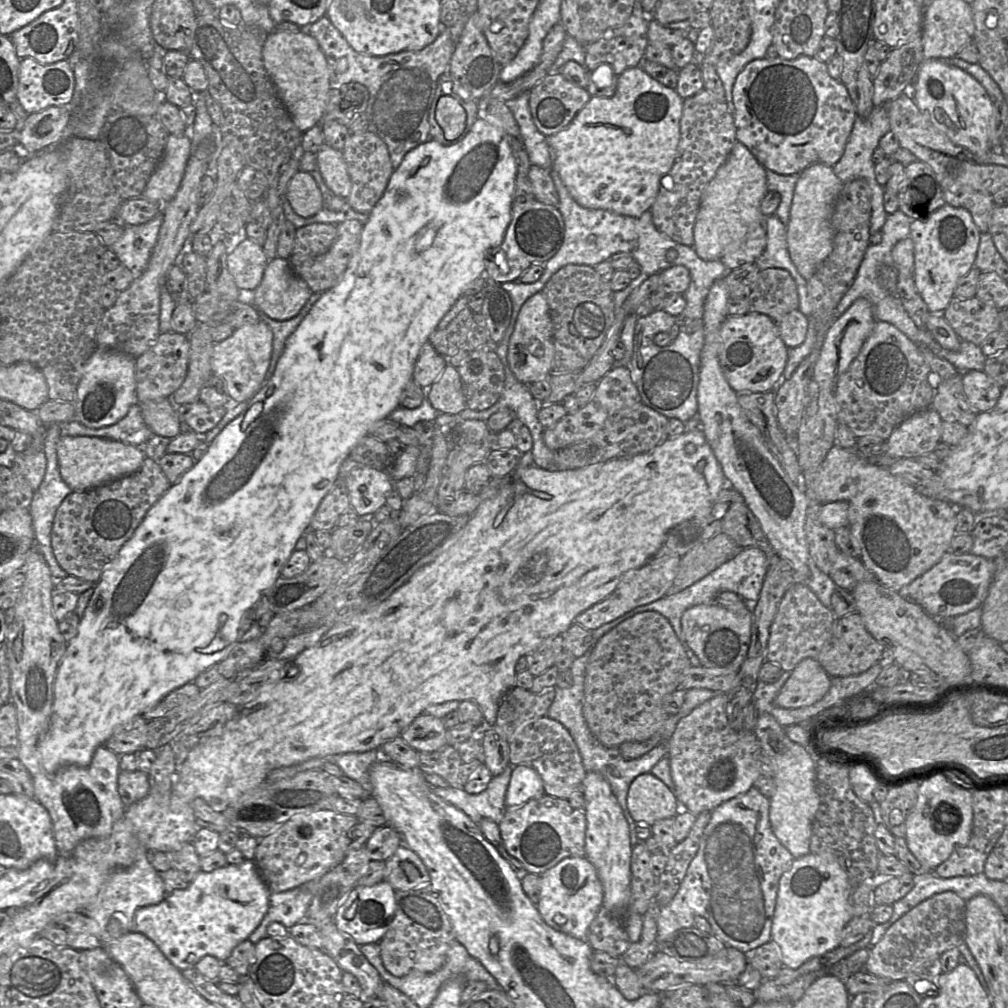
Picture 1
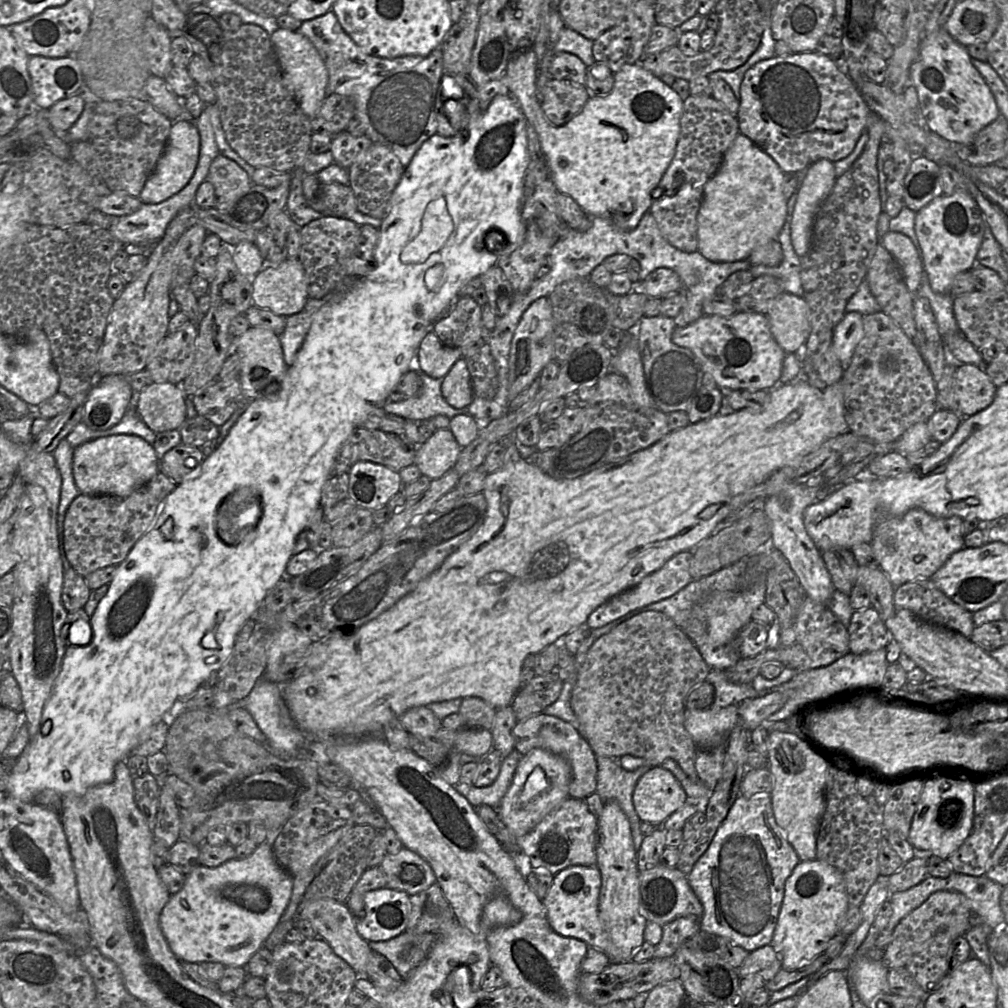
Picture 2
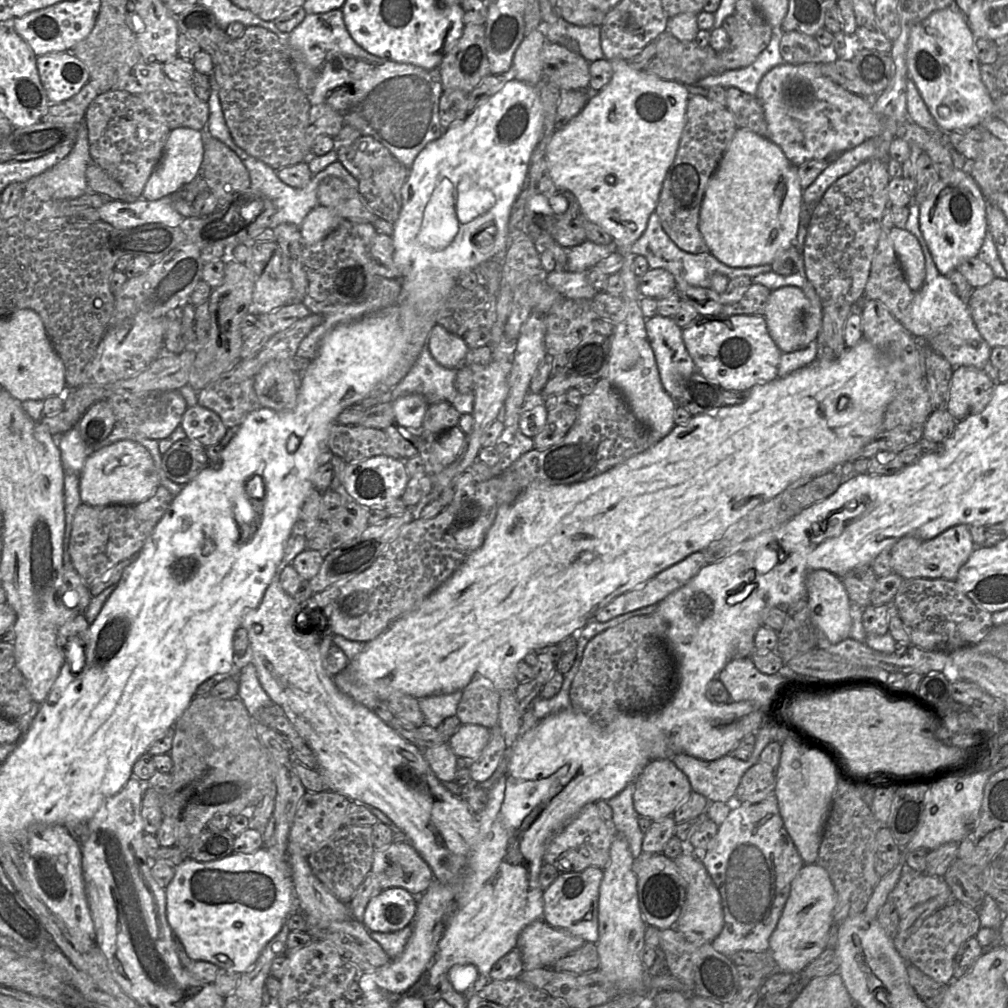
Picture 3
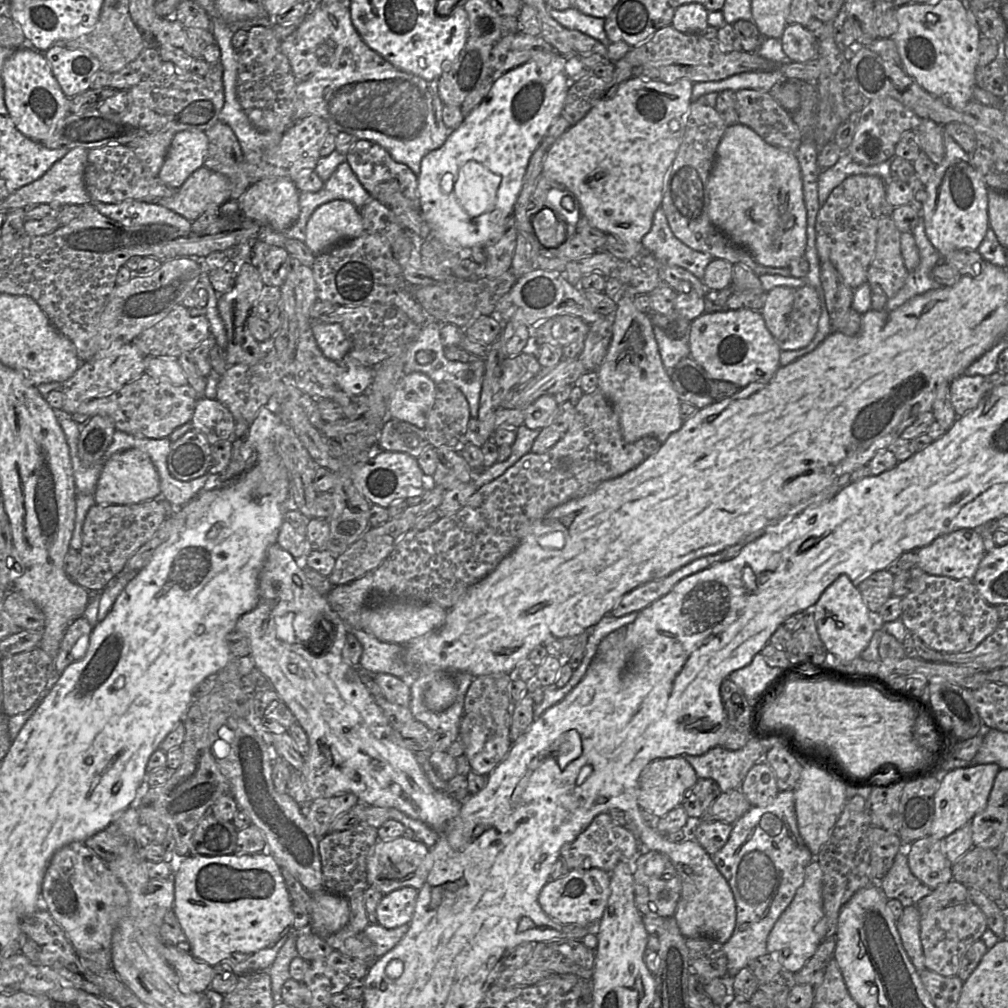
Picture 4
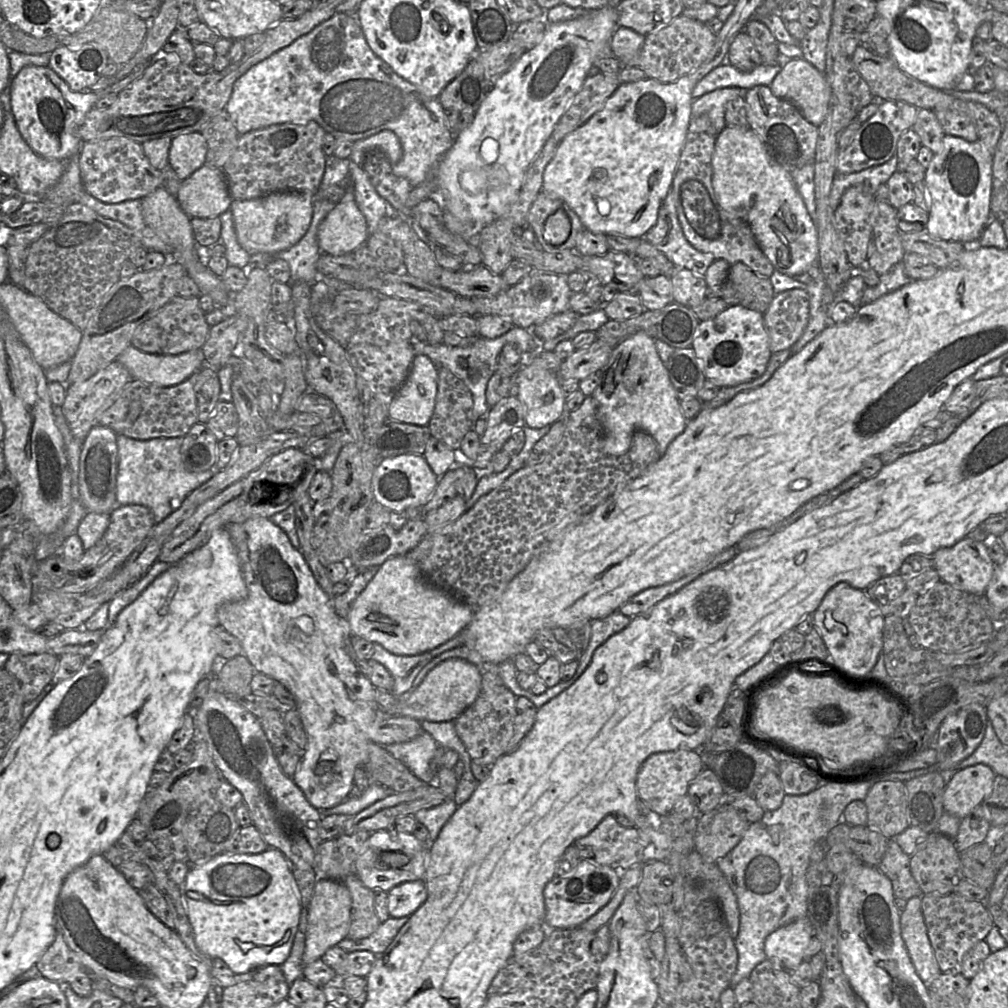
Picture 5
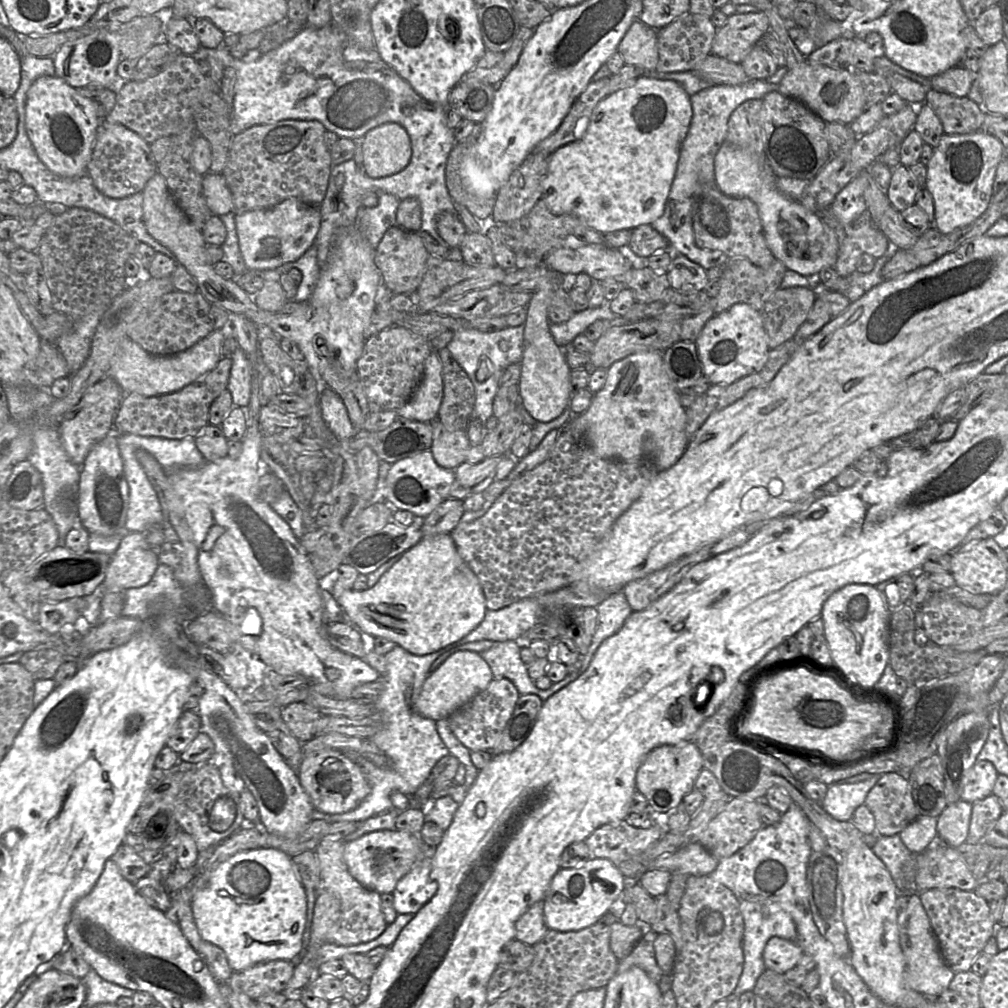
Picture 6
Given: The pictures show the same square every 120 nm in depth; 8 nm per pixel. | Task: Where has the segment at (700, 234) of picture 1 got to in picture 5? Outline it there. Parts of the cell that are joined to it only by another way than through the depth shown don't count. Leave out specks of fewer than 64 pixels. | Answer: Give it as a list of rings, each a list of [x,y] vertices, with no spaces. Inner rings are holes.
[[[726,126],[722,132],[718,135],[714,153],[712,155],[712,186],[713,190],[719,205],[727,211],[730,210],[745,210],[746,211],[746,220],[750,225],[751,231],[764,255],[768,258],[771,264],[774,266],[775,270],[788,275],[794,276],[796,274],[806,273],[807,269],[813,265],[818,264],[819,258],[819,244],[818,244],[818,230],[812,221],[807,208],[798,193],[794,181],[792,179],[792,174],[784,169],[781,165],[776,163],[766,152],[763,147],[759,137],[751,128],[742,128],[737,126]]]

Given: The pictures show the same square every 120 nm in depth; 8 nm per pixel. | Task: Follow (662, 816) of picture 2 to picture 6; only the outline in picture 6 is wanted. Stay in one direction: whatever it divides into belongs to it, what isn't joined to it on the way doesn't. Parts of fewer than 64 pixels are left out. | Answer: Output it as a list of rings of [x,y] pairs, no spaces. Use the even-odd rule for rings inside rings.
[[[692,741],[661,745],[653,749],[638,768],[636,790],[646,797],[654,811],[669,814],[682,802],[684,796],[694,789],[695,781],[702,769],[702,752]]]

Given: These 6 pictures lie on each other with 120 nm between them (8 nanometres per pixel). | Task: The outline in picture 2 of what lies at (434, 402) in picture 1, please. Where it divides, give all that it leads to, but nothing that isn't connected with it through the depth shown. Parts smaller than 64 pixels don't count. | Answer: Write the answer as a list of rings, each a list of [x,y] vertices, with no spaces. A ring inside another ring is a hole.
[[[465,358],[456,361],[442,379],[441,394],[445,401],[456,409],[468,407],[473,401],[471,377]]]

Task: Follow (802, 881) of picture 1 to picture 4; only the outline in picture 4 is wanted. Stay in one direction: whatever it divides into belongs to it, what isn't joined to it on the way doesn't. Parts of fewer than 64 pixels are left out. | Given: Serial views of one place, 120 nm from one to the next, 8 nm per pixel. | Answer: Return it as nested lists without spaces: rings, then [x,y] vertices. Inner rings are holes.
[[[814,857],[805,868],[802,886],[798,888],[792,902],[776,921],[767,939],[767,952],[792,973],[799,971],[805,965],[821,943],[815,927],[824,917],[822,878],[820,863]]]

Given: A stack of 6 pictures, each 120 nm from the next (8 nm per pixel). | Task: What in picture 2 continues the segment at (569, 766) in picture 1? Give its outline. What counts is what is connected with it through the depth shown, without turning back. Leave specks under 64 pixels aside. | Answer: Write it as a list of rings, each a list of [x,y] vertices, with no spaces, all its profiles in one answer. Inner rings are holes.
[[[538,714],[519,721],[514,728],[515,750],[522,756],[533,749],[542,749],[564,758],[572,772],[572,780],[569,786],[569,797],[585,800],[596,792],[597,788],[597,761],[595,753],[588,742],[580,733],[557,717]]]

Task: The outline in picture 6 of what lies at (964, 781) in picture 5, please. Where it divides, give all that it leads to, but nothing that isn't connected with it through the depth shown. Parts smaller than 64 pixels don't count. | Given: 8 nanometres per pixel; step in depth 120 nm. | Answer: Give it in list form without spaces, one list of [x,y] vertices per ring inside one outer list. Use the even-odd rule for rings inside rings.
[[[977,760],[966,774],[966,784],[961,793],[961,800],[975,803],[991,795],[998,772],[988,760]]]

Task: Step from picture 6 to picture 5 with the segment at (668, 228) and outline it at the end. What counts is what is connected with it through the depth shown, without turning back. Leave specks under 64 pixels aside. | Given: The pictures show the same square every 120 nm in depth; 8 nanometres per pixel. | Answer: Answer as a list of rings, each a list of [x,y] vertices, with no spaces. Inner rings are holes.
[[[726,87],[704,94],[693,100],[692,116],[708,115],[717,133],[720,134],[726,127],[725,110],[727,103],[737,97],[744,98],[748,90],[739,87]],[[671,188],[659,207],[656,224],[642,238],[654,245],[676,268],[690,270],[697,276],[704,276],[715,261],[712,253],[698,251],[685,238]]]

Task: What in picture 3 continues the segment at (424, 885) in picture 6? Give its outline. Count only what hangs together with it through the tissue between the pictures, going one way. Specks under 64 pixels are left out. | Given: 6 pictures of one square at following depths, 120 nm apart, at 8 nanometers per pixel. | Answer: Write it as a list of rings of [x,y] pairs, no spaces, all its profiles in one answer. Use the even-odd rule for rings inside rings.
[[[402,887],[382,890],[367,904],[362,922],[370,932],[394,932],[411,924],[418,897]]]

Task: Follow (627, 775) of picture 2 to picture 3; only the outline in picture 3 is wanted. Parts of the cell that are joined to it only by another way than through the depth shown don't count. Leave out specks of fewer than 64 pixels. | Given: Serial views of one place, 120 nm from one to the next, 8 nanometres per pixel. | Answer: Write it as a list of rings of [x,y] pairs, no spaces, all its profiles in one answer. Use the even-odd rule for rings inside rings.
[[[631,782],[619,794],[607,800],[607,803],[613,811],[613,826],[626,839],[633,857],[637,858],[643,853],[644,833],[639,827],[639,815],[634,808],[634,790],[635,782]]]

